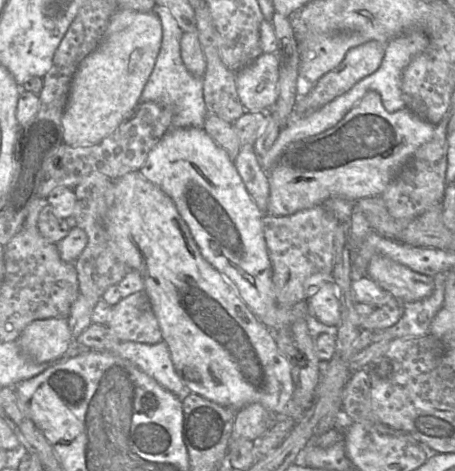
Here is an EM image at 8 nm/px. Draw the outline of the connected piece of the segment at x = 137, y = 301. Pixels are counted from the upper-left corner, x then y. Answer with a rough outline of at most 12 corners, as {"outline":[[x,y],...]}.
{"outline":[[148,295],[112,307],[106,326],[120,341],[162,342]]}

